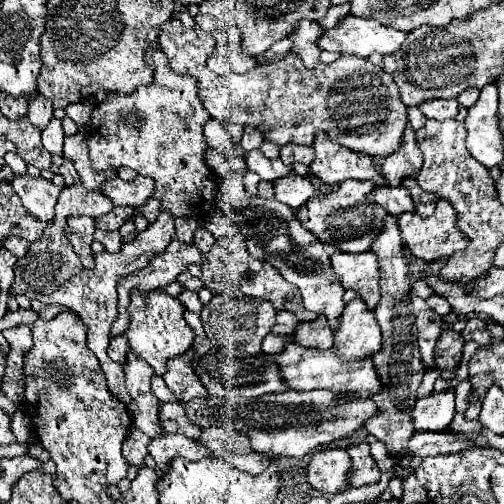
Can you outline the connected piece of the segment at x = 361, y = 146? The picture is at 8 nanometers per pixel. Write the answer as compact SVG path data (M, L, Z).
M170 18L168 22L164 22L164 24L160 26L158 44L160 44L160 50L168 56L170 66L172 66L172 70L174 70L176 74L192 74L192 76L198 78L198 88L200 88L200 90L198 90L198 98L200 98L200 102L204 104L204 108L210 112L212 118L216 118L216 120L220 120L220 122L226 122L226 124L228 124L228 122L236 122L236 124L242 124L242 126L246 126L246 124L248 124L248 126L254 126L254 128L258 128L258 130L262 132L264 142L272 142L272 144L276 144L278 148L282 148L284 144L304 144L304 146L312 146L312 142L314 142L314 130L318 128L318 130L326 132L332 142L336 142L336 144L340 144L340 146L344 146L344 148L348 148L348 150L364 152L364 154L378 156L378 158L384 158L384 156L388 156L388 154L392 154L392 152L396 152L396 150L400 148L400 140L402 140L402 134L404 134L404 128L406 128L406 106L404 106L402 100L400 100L398 86L396 86L394 78L390 78L390 74L386 74L382 66L374 66L368 58L342 54L342 56L340 56L336 62L332 62L332 64L318 64L316 68L308 70L308 68L304 68L304 64L302 64L302 60L300 60L298 56L286 54L284 58L280 58L280 60L276 60L276 62L258 64L258 66L256 66L254 70L250 70L250 72L244 72L244 74L228 72L228 74L220 76L220 74L214 74L214 72L206 66L206 60L208 60L208 56L210 56L212 50L214 50L214 38L212 38L212 34L208 34L208 32L204 32L204 30L200 30L200 28L186 28L178 18Z

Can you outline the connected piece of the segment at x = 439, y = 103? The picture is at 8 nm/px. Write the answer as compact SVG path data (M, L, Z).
M428 100L418 106L426 118L434 120L448 120L456 118L458 114L458 102L456 100Z

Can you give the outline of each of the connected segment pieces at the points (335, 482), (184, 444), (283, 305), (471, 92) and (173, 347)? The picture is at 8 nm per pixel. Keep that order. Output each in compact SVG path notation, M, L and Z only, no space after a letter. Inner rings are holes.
M326 448L326 450L318 450L316 454L312 454L310 464L308 464L308 472L306 472L306 480L312 488L316 488L320 492L338 494L338 492L344 492L348 488L348 482L346 482L348 470L350 470L348 452L342 448Z
M182 434L154 438L148 444L148 454L154 458L156 470L160 474L164 474L164 470L168 470L168 462L172 462L172 458L176 458L176 456L188 458L192 462L210 456L210 452L202 444L198 444L196 440L188 440Z
M232 248L236 252L232 252L232 256L224 258L224 256L214 256L214 250L210 250L206 256L204 256L204 262L202 262L202 272L204 272L204 286L209 288L214 294L221 294L223 292L230 292L232 288L238 288L233 290L233 296L254 296L254 298L266 298L268 302L274 304L276 310L288 310L288 312L294 312L298 316L300 322L312 322L316 320L318 316L310 310L304 308L302 304L302 296L298 292L296 286L292 286L290 282L286 282L280 272L276 272L274 266L270 266L268 262L262 262L262 260L256 260L256 258L250 258L250 254L246 256L246 248Z
M468 88L468 90L464 90L464 92L458 96L460 106L470 108L470 106L472 106L472 104L478 100L478 94L480 94L480 90L478 90L478 88Z
M154 290L150 294L132 292L128 314L130 314L130 326L126 330L126 336L132 346L132 352L144 358L154 368L156 376L162 376L166 372L166 362L170 358L184 354L194 342L194 334L184 320L184 306L180 304L178 298L172 298L162 290Z

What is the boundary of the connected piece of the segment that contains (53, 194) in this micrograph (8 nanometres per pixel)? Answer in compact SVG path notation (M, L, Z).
M28 174L16 176L12 180L12 188L20 196L30 216L42 222L52 222L56 198L62 192L62 188L54 186L50 180L44 178L30 178Z

